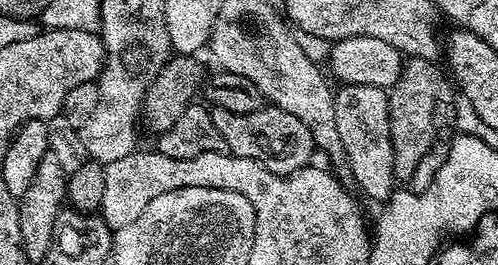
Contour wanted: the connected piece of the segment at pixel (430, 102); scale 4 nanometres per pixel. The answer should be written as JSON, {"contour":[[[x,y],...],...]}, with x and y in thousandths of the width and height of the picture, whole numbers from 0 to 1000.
{"contour":[[[821,219],[805,253],[801,302],[779,328],[791,675],[825,668],[869,551],[869,517],[878,506],[878,411],[906,343],[896,268],[878,245],[876,230],[859,219]]]}

